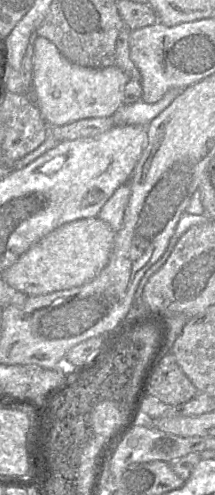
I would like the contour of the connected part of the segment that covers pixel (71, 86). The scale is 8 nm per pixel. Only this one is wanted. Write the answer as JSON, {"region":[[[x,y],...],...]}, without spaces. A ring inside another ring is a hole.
{"region":[[[38,36],[34,42],[32,92],[41,117],[52,127],[87,118],[113,116],[122,106],[123,91],[129,79],[116,65],[103,68],[76,65],[45,37]]]}

